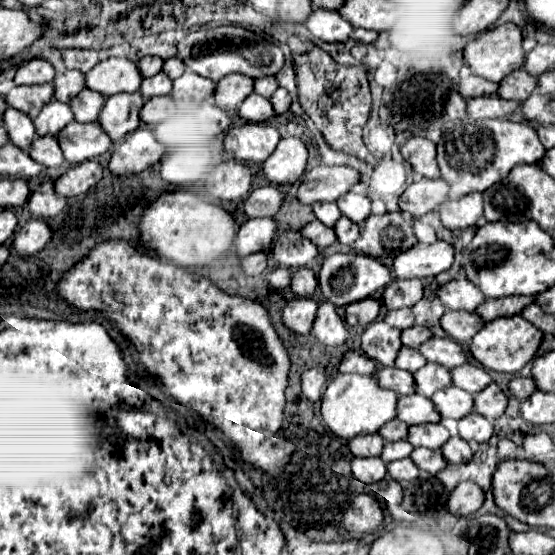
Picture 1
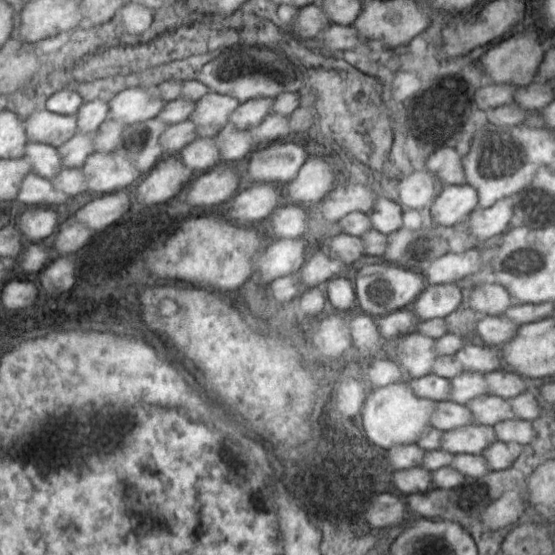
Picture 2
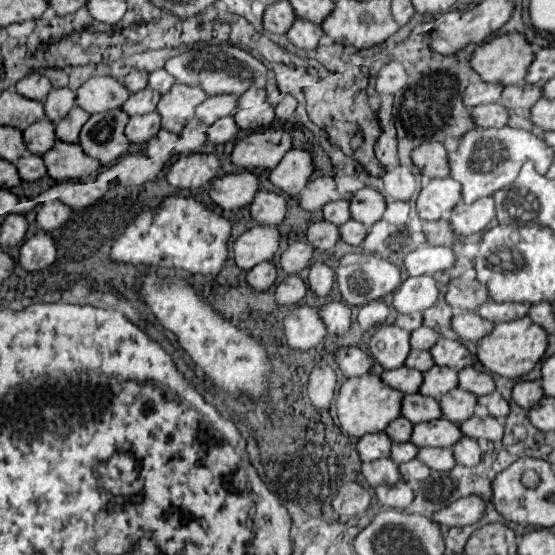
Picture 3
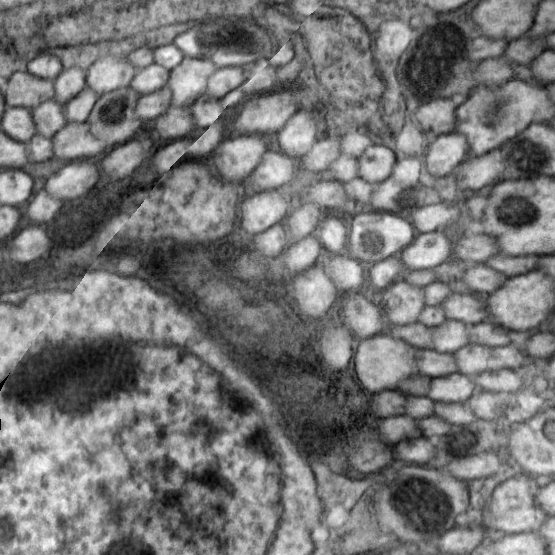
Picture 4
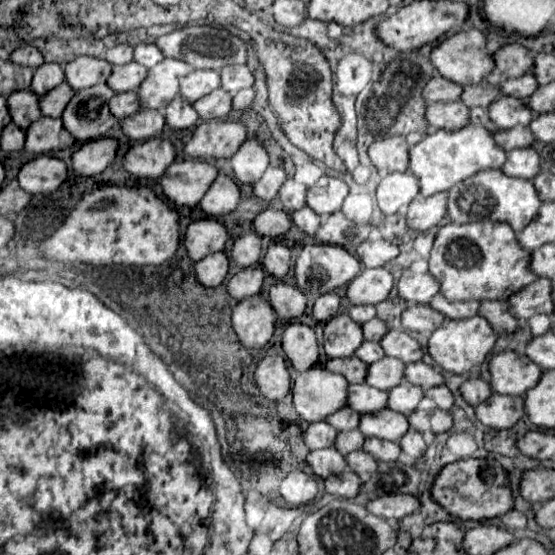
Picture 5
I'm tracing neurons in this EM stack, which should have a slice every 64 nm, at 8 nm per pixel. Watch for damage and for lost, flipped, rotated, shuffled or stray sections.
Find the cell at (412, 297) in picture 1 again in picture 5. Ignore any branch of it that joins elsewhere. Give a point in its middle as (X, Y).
(373, 287)

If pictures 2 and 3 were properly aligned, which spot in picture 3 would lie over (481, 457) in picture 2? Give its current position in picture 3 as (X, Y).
(454, 452)

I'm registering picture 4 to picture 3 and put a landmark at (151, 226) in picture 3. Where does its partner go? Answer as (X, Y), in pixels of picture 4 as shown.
(164, 191)

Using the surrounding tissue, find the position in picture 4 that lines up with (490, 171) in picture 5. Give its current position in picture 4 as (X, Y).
(535, 128)

